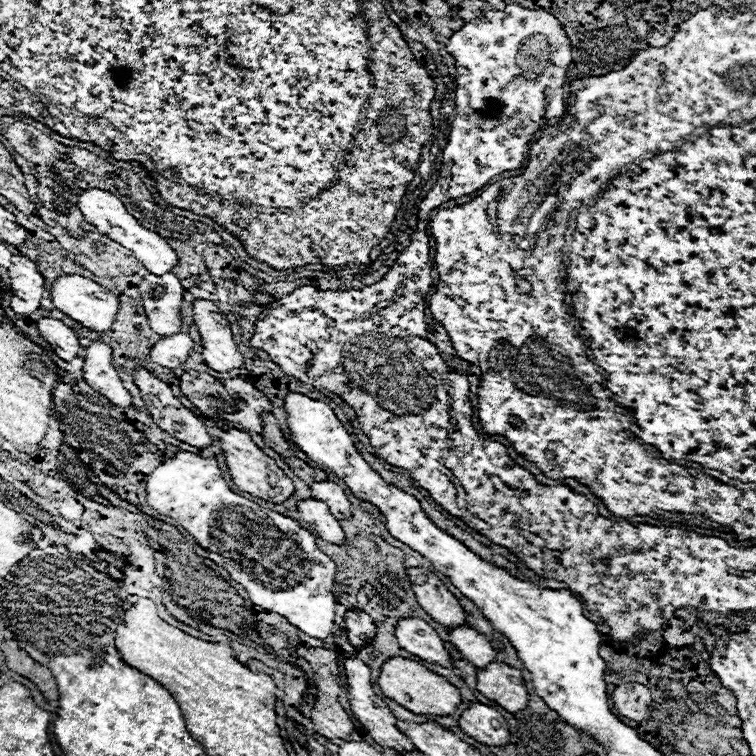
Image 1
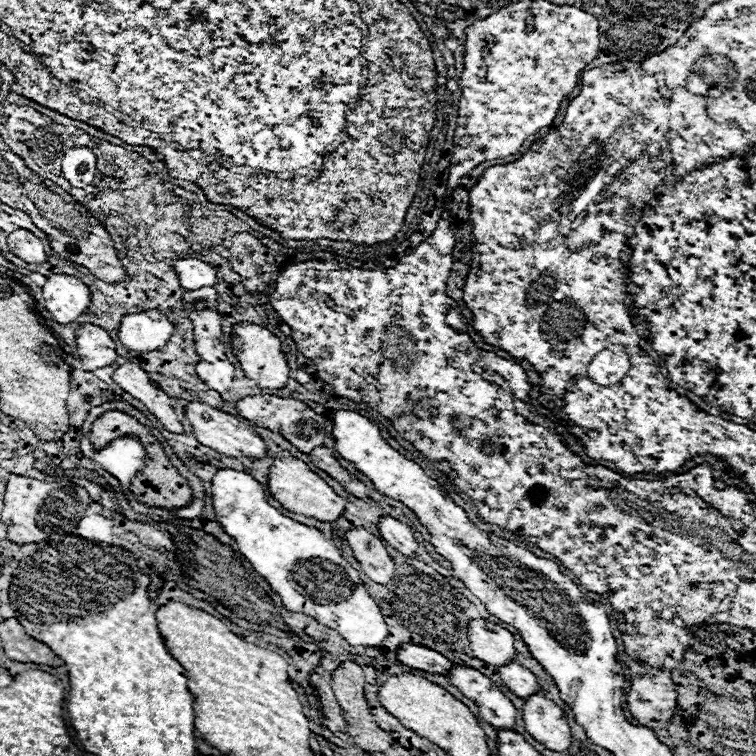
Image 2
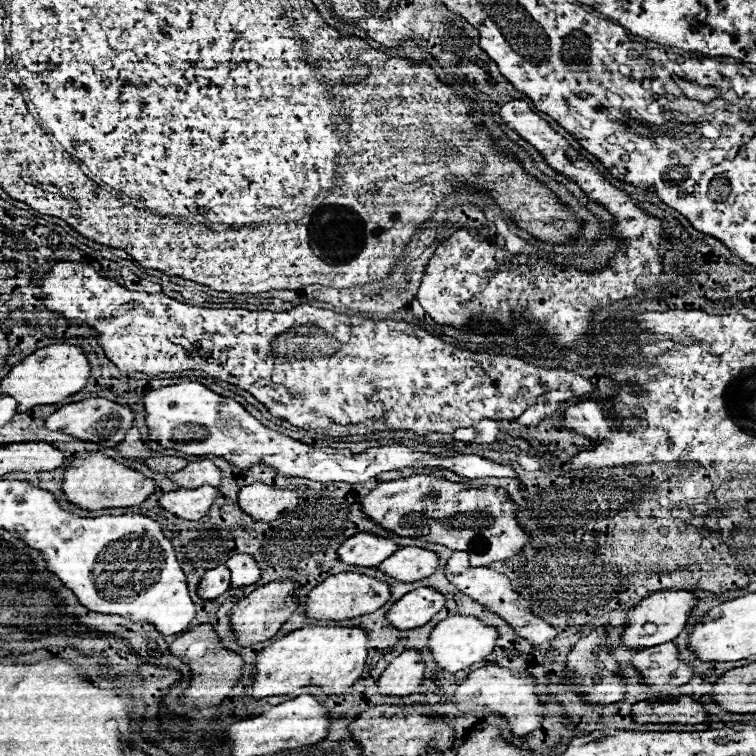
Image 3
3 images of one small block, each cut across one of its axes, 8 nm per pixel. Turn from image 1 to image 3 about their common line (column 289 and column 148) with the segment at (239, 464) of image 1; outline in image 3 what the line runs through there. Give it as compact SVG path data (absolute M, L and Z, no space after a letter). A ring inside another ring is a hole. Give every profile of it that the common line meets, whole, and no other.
M82 452L72 464L68 464L62 484L62 492L66 492L66 500L82 510L140 506L148 496L154 494L154 490L156 490L156 482L152 478L146 478L142 472L124 466L102 452Z

